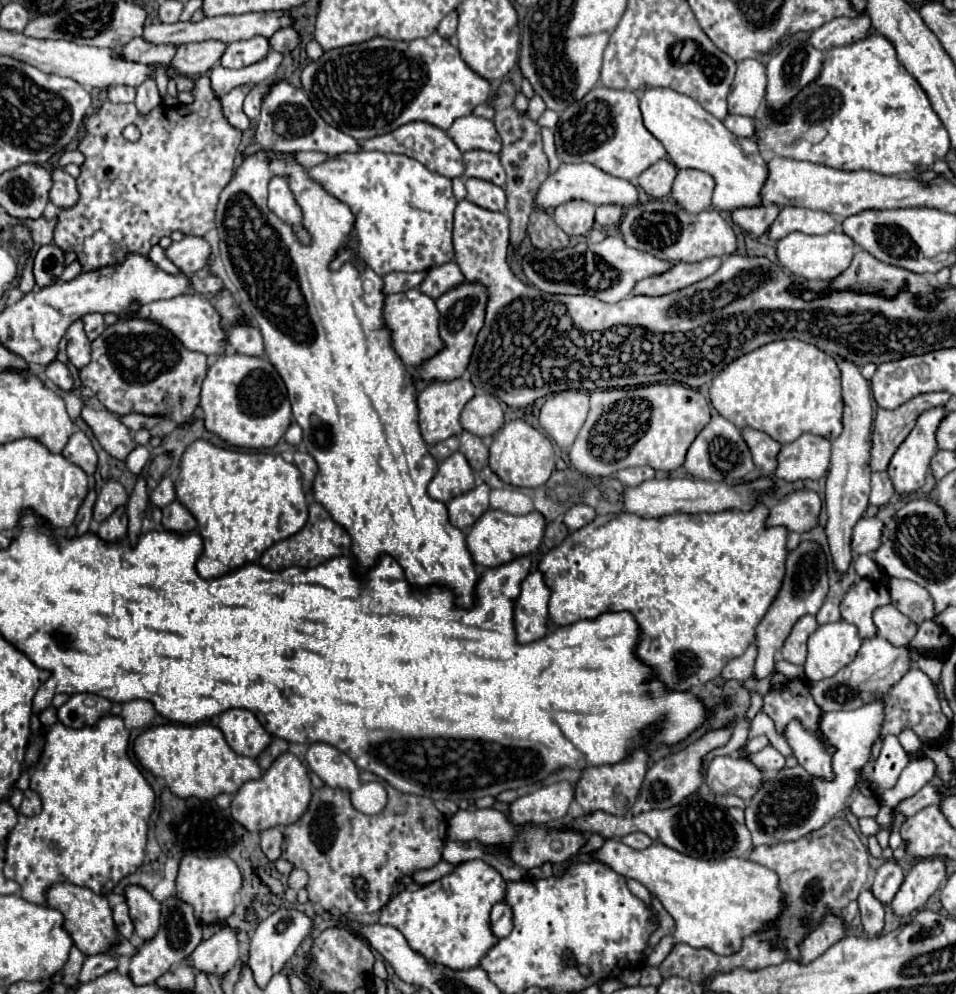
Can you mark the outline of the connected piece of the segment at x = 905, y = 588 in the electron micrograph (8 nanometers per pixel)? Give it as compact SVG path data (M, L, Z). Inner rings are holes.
M890 578L886 582L890 590L892 604L906 614L914 624L920 624L924 620L932 620L936 616L934 612L934 600L926 588L912 580L898 580Z

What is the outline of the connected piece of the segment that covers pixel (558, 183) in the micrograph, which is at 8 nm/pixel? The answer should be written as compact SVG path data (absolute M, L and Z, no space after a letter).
M562 164L558 172L550 174L546 178L546 182L540 186L538 194L536 194L536 204L540 208L556 208L564 202L570 200L586 200L594 206L602 206L602 204L616 204L616 206L634 206L638 204L638 188L622 178L610 176L606 172L602 172L600 168L596 168L594 164Z

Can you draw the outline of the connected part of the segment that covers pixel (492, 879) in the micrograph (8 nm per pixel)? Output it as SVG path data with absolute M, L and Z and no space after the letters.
M468 860L458 864L450 874L442 876L436 882L430 882L414 892L404 890L394 894L380 912L380 924L398 928L406 936L408 944L430 962L444 964L452 970L474 968L498 940L490 926L490 910L496 902L504 900L504 892L506 892L506 880L500 876L500 872L496 872L482 860Z

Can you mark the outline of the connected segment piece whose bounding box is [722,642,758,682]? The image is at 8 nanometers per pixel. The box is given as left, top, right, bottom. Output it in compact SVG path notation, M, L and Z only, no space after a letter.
M752 642L742 656L738 656L738 658L734 658L734 660L730 660L730 662L726 664L726 668L722 670L722 676L724 676L726 680L734 678L734 680L738 680L738 682L750 678L752 672L754 672L756 650L758 650L758 648L756 648L756 642Z

